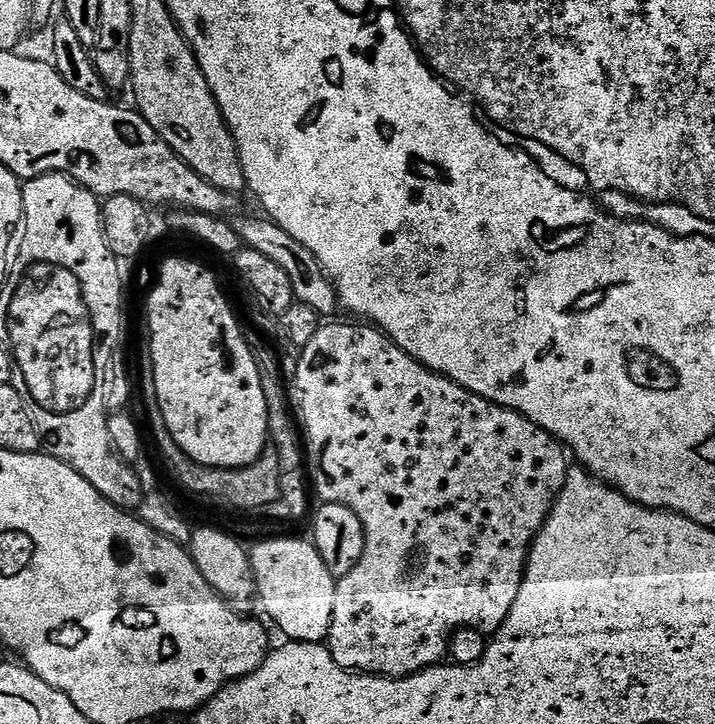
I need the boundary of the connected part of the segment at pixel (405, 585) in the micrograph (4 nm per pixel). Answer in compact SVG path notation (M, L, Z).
M328 322L317 328L309 344L299 349L300 361L296 364L292 384L290 382L290 408L296 416L300 415L300 424L304 427L302 440L306 445L306 468L310 473L311 487L316 487L321 501L350 506L364 527L362 558L336 582L334 618L328 631L326 647L332 651L334 662L343 668L374 676L412 676L423 668L441 663L448 656L448 641L457 628L467 626L495 630L503 624L510 614L514 598L518 596L520 583L524 580L528 550L568 476L570 456L565 445L555 436L538 427L534 421L527 420L521 412L504 408L501 404L466 390L449 376L432 372L385 336L379 328L364 322L332 323L336 322Z

